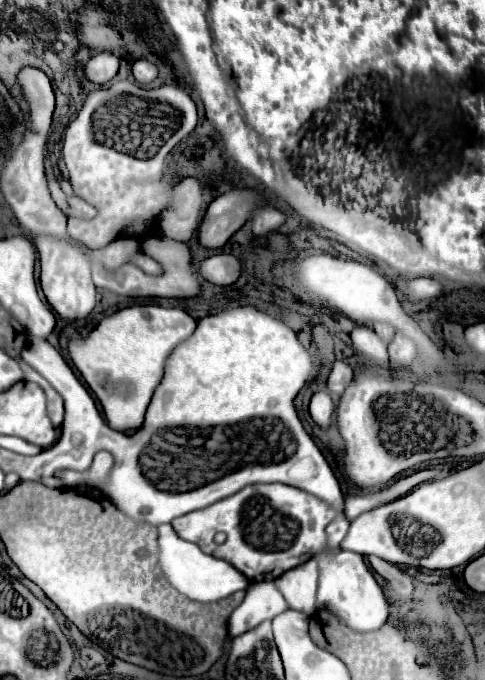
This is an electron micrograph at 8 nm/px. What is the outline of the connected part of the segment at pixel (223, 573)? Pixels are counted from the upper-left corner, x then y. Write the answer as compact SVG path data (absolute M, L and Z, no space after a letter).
M160 525L158 531L160 531L158 561L160 561L162 573L168 579L168 583L184 597L198 603L214 603L248 587L248 579L240 571L236 571L228 561L210 557L202 553L200 547L196 547L194 543L180 539L172 529L172 525Z

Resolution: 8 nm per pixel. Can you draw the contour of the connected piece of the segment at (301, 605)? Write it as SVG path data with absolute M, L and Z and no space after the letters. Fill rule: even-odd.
M296 567L278 579L278 589L282 591L290 609L314 615L316 581L304 581L304 567Z

